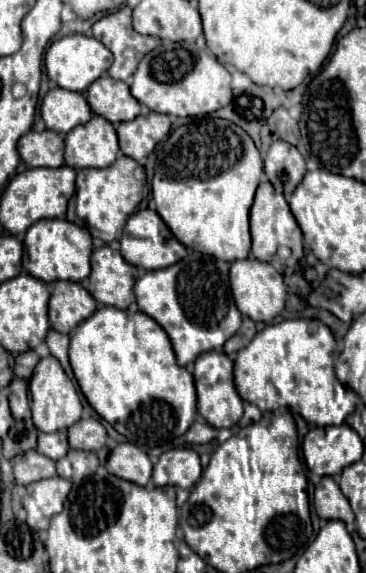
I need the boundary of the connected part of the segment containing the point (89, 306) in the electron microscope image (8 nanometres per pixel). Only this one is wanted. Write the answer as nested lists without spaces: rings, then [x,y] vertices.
[[[59,280],[53,284],[49,300],[49,322],[51,328],[69,334],[79,322],[87,320],[97,310],[95,298],[79,284]]]

